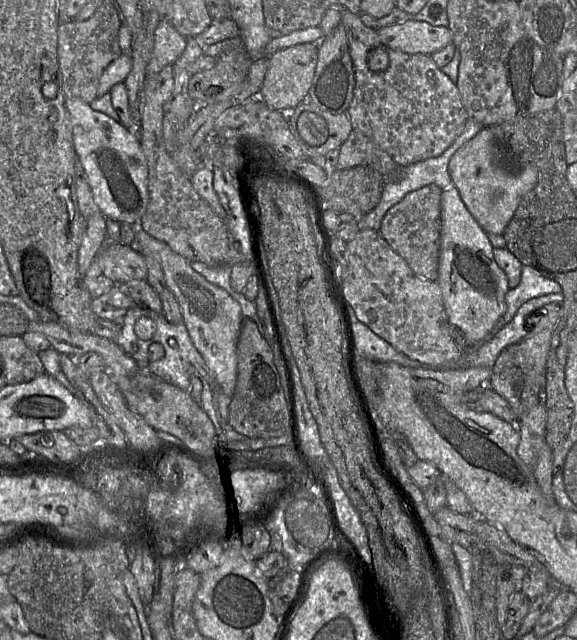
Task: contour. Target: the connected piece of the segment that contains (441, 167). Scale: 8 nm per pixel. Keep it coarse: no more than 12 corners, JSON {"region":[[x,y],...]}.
{"region":[[471,118],[440,156],[399,167],[378,205],[358,219],[359,230],[379,231],[388,210],[430,184],[455,187],[452,155],[483,127]]}

